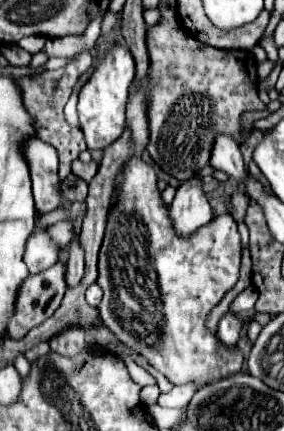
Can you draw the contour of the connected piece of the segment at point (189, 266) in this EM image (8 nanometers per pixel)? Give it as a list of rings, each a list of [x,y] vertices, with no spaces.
[[[133,158],[125,166],[125,178],[121,184],[121,202],[111,210],[107,218],[105,240],[99,250],[99,278],[97,284],[103,290],[99,314],[103,324],[115,334],[115,338],[129,350],[145,356],[153,368],[167,376],[173,384],[185,384],[195,380],[205,386],[213,380],[233,376],[241,370],[243,356],[237,348],[221,348],[217,338],[205,328],[209,312],[219,304],[223,294],[231,290],[239,278],[241,266],[241,236],[237,222],[229,214],[213,218],[189,238],[179,238],[169,222],[167,206],[157,190],[157,176],[149,164],[141,158]]]

